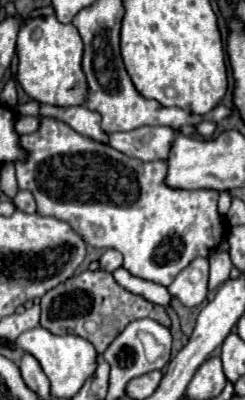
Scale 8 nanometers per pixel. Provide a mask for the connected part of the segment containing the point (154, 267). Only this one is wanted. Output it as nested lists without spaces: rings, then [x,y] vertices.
[[[42,118],[40,130],[22,136],[20,146],[30,152],[26,162],[16,162],[18,188],[32,190],[38,214],[58,218],[76,230],[80,238],[94,248],[114,248],[124,256],[124,268],[142,280],[170,286],[172,280],[196,258],[210,256],[228,234],[228,222],[218,214],[216,190],[172,190],[164,184],[166,162],[140,162],[118,150],[84,138],[54,118]]]

